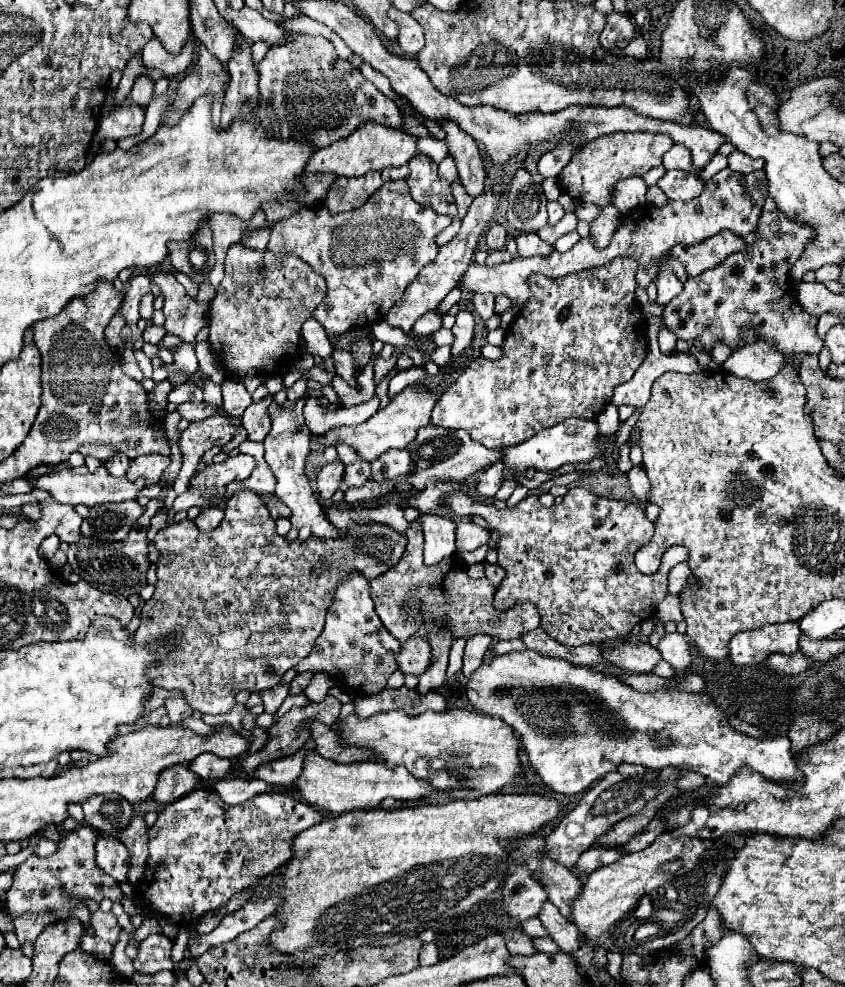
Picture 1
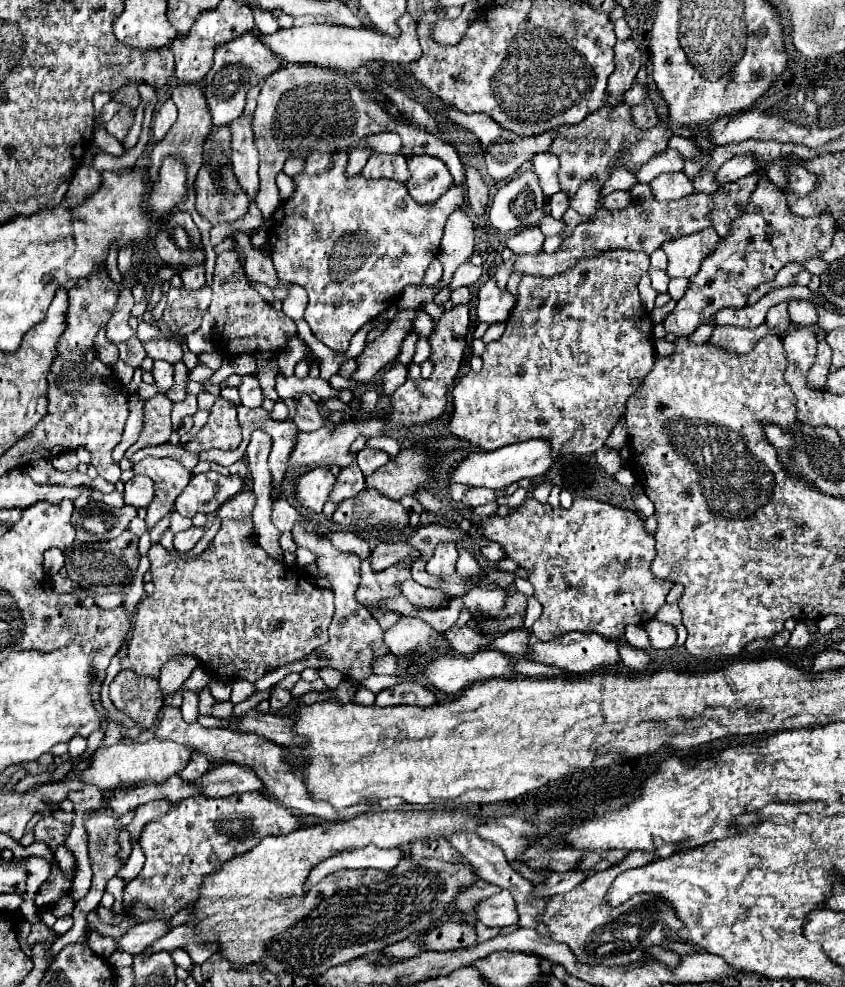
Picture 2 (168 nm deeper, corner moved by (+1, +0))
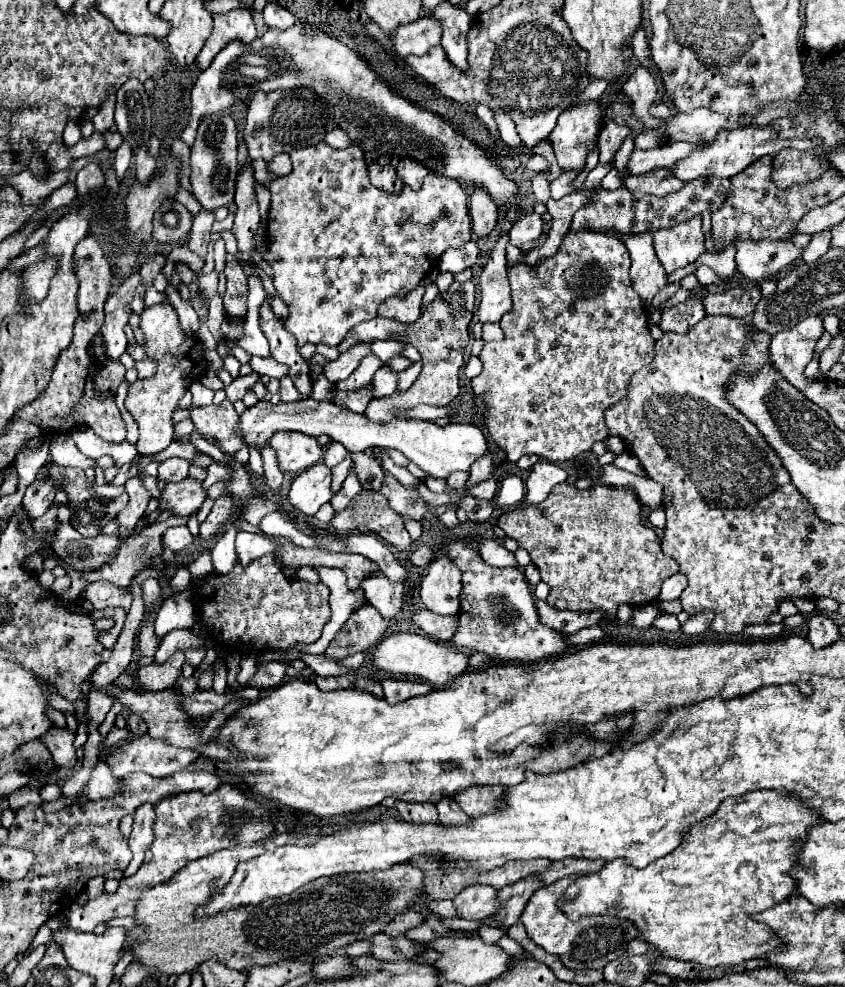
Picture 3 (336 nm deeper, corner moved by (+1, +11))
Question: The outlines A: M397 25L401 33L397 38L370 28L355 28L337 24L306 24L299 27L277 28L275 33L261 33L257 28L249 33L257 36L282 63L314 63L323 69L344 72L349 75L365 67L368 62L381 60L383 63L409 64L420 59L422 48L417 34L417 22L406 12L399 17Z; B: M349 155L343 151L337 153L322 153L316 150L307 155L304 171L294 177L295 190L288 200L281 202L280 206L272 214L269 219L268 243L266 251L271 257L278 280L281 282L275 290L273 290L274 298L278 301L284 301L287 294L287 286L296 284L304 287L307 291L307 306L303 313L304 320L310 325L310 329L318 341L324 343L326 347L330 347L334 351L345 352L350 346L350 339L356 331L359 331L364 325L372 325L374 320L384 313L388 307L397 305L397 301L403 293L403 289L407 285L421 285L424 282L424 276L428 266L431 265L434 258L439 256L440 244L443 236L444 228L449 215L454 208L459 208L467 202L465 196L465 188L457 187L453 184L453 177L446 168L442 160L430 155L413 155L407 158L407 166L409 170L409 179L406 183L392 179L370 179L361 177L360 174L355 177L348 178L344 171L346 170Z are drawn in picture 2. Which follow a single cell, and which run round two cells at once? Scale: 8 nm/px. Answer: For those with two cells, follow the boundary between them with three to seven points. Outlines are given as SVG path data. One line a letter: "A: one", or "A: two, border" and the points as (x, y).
A: one
B: two, border (406, 183), (409, 194), (422, 205), (434, 202), (453, 184)

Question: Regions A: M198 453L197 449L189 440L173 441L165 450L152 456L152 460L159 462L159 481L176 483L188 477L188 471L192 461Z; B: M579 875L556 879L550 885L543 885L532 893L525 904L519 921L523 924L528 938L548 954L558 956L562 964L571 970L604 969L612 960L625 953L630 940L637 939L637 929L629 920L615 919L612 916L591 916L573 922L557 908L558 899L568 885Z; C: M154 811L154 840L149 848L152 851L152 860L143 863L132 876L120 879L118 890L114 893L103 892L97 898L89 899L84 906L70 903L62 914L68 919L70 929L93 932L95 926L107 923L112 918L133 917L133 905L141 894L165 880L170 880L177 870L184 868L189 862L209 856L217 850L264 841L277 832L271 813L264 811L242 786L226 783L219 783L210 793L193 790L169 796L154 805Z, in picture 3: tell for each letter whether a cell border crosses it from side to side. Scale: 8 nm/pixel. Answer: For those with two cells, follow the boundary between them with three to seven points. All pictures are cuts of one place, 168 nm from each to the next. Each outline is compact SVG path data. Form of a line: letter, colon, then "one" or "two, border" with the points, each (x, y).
A: two, border (189, 460), (181, 457), (170, 457), (160, 463)
B: one
C: one

